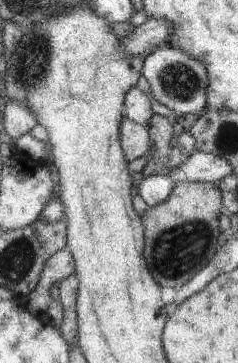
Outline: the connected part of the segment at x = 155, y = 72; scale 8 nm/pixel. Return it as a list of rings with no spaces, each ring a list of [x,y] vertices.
[[[163,44],[146,56],[141,71],[150,83],[152,96],[160,104],[173,110],[175,115],[198,114],[207,107],[208,73],[206,66],[197,58],[192,58],[190,54]]]

